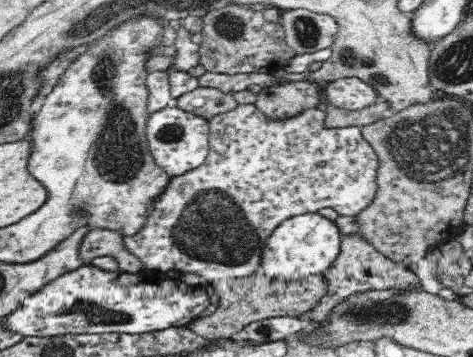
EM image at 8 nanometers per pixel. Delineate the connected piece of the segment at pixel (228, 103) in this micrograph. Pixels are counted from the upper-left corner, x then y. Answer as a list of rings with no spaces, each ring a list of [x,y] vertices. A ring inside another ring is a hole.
[[[198,87],[192,92],[180,96],[176,107],[210,120],[217,114],[234,110],[239,104],[230,92],[222,92],[216,88]]]

